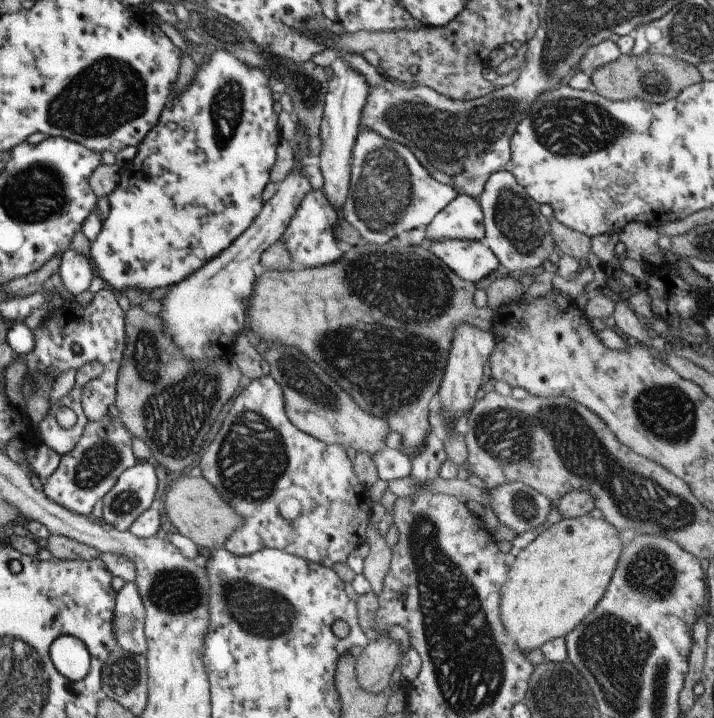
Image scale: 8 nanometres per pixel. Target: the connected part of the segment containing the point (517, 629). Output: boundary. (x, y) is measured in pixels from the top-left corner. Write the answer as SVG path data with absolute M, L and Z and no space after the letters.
M604 516L564 519L517 554L501 589L501 621L523 653L577 628L604 596L623 551L619 530Z

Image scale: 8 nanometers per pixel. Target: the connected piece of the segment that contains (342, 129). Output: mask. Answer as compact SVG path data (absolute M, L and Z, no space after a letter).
M340 55L332 63L331 68L334 75L332 78L330 74L328 92L326 92L325 109L320 127L322 152L320 152L317 163L323 176L321 190L328 198L328 202L332 204L332 208L336 208L336 212L340 212L340 216L342 216L342 208L344 208L344 202L346 202L349 195L348 190L350 190L351 150L362 129L360 116L362 116L362 110L366 104L369 84L366 82L365 76L352 70Z

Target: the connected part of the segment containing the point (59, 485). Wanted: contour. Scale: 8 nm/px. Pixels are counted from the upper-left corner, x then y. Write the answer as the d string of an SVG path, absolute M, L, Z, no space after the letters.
M111 414L101 421L89 420L78 444L61 456L57 469L44 480L43 493L56 504L78 514L90 514L94 504L103 500L119 476L139 461L132 453L131 439L130 432L120 419L114 419Z

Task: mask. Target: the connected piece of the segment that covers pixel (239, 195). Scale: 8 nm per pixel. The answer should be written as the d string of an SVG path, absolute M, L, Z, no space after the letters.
M216 49L209 53L203 62L197 66L196 74L180 96L172 97L168 105L162 111L158 124L147 132L147 135L137 146L138 154L132 160L128 168L121 171L121 179L118 186L107 196L109 202L108 218L103 223L99 235L91 241L89 256L99 268L101 277L108 285L121 292L127 288L140 288L140 290L154 290L162 286L173 286L188 278L192 272L196 272L200 266L204 266L212 258L218 256L222 250L226 250L260 214L264 200L262 190L270 182L270 170L276 160L277 146L281 139L278 125L278 112L274 110L272 100L272 88L270 87L270 74L266 74L261 68L253 67L240 60L231 52L224 49Z

